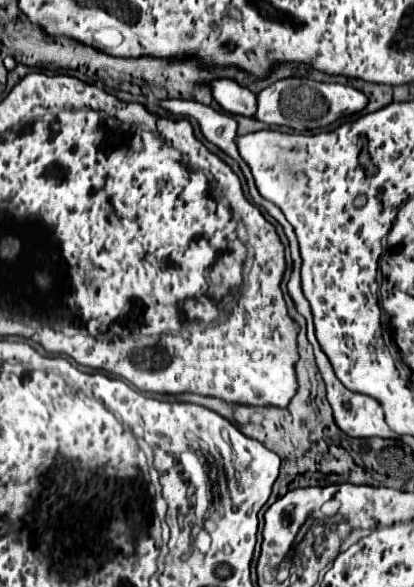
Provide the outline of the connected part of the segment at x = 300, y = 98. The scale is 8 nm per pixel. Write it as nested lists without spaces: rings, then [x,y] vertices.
[[[288,77],[272,83],[270,87],[258,93],[258,111],[254,117],[268,125],[288,125],[298,131],[308,131],[308,129],[326,127],[344,115],[358,113],[366,105],[368,105],[368,97],[350,85],[320,83],[306,77]]]

